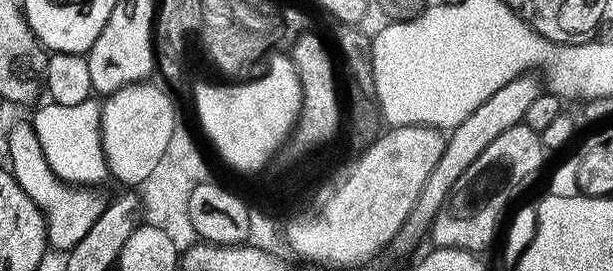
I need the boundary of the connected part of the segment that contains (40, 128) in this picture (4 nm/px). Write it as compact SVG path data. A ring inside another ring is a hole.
M92 98L80 102L78 106L61 106L50 102L44 104L44 108L34 109L33 123L37 140L41 142L41 149L53 174L76 186L95 186L99 184L98 180L107 180L109 175L99 133L100 101Z

